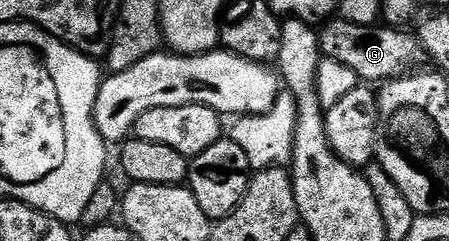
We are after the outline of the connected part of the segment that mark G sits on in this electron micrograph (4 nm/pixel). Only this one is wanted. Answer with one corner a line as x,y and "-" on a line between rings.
340,16
331,17
319,29
319,51
325,59
348,66
358,76
359,81
368,84
382,84
417,69
418,59
423,59
424,56
422,44
417,37
402,32
406,30
390,26
378,27
374,24
352,23

